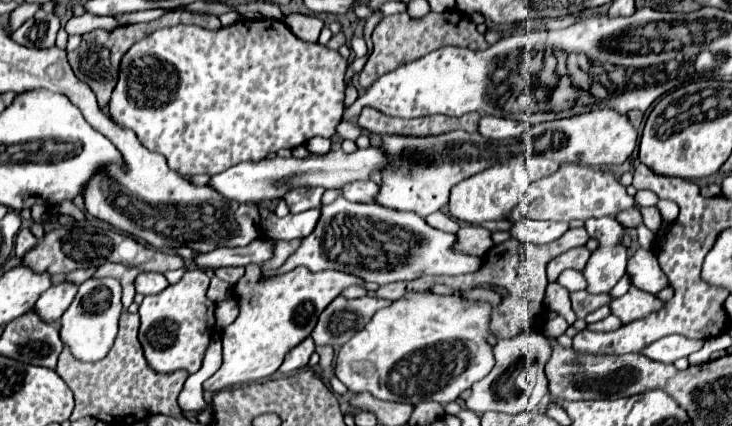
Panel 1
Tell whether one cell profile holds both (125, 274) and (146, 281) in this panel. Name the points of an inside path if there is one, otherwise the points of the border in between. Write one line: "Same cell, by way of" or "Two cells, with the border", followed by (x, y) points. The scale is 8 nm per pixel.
Two cells, with the border (136, 293), (134, 281), (135, 278), (137, 278), (137, 276), (142, 271)

